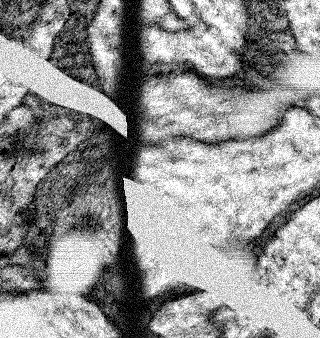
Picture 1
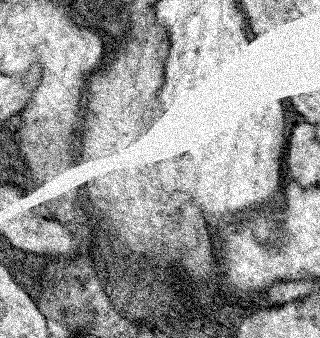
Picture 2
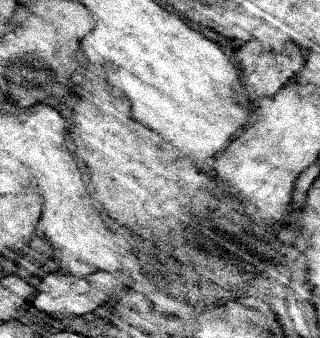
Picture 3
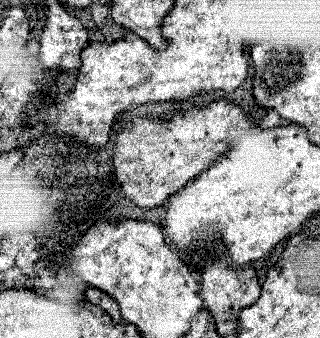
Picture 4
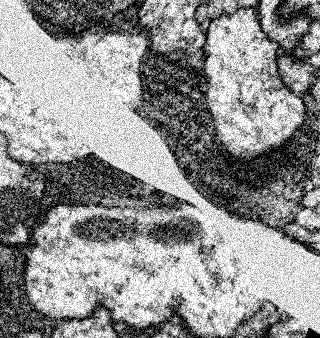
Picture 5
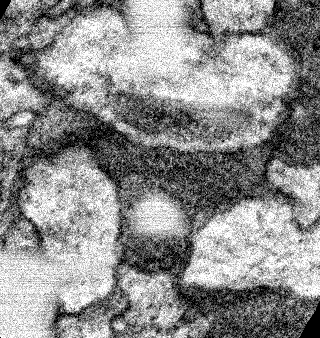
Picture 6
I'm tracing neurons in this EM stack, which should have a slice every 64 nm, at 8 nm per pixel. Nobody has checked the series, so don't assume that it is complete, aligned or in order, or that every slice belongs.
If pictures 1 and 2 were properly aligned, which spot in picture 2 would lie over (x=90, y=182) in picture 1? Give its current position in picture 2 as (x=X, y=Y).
(x=138, y=267)

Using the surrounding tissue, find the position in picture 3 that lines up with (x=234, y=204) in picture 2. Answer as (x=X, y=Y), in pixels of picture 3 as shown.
(x=219, y=144)

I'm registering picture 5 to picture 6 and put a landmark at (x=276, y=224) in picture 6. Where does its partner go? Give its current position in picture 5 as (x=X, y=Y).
(x=28, y=138)

